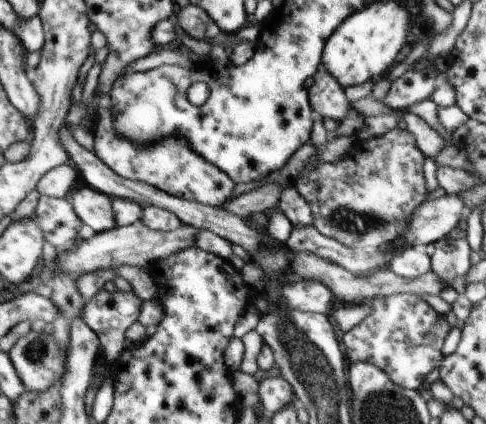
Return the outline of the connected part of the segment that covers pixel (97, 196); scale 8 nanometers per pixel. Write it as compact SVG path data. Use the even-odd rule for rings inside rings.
M78 188L70 198L76 214L83 220L83 224L90 226L95 233L102 233L114 229L114 214L111 208L111 198L90 189Z

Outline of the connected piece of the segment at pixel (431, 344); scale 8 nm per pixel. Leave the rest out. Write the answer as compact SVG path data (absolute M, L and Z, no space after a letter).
M401 293L379 297L370 303L370 314L342 336L348 363L370 361L406 390L417 391L426 376L444 360L442 347L452 327L446 316L438 314L418 295Z

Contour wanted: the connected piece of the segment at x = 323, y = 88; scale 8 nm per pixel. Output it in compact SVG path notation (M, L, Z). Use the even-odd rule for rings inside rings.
M318 70L314 85L308 89L311 108L324 119L342 121L351 110L345 89L326 71Z

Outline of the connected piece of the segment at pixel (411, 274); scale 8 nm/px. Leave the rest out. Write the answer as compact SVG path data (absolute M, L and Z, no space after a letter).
M409 248L394 254L388 268L401 278L416 279L431 271L431 257L423 249Z

